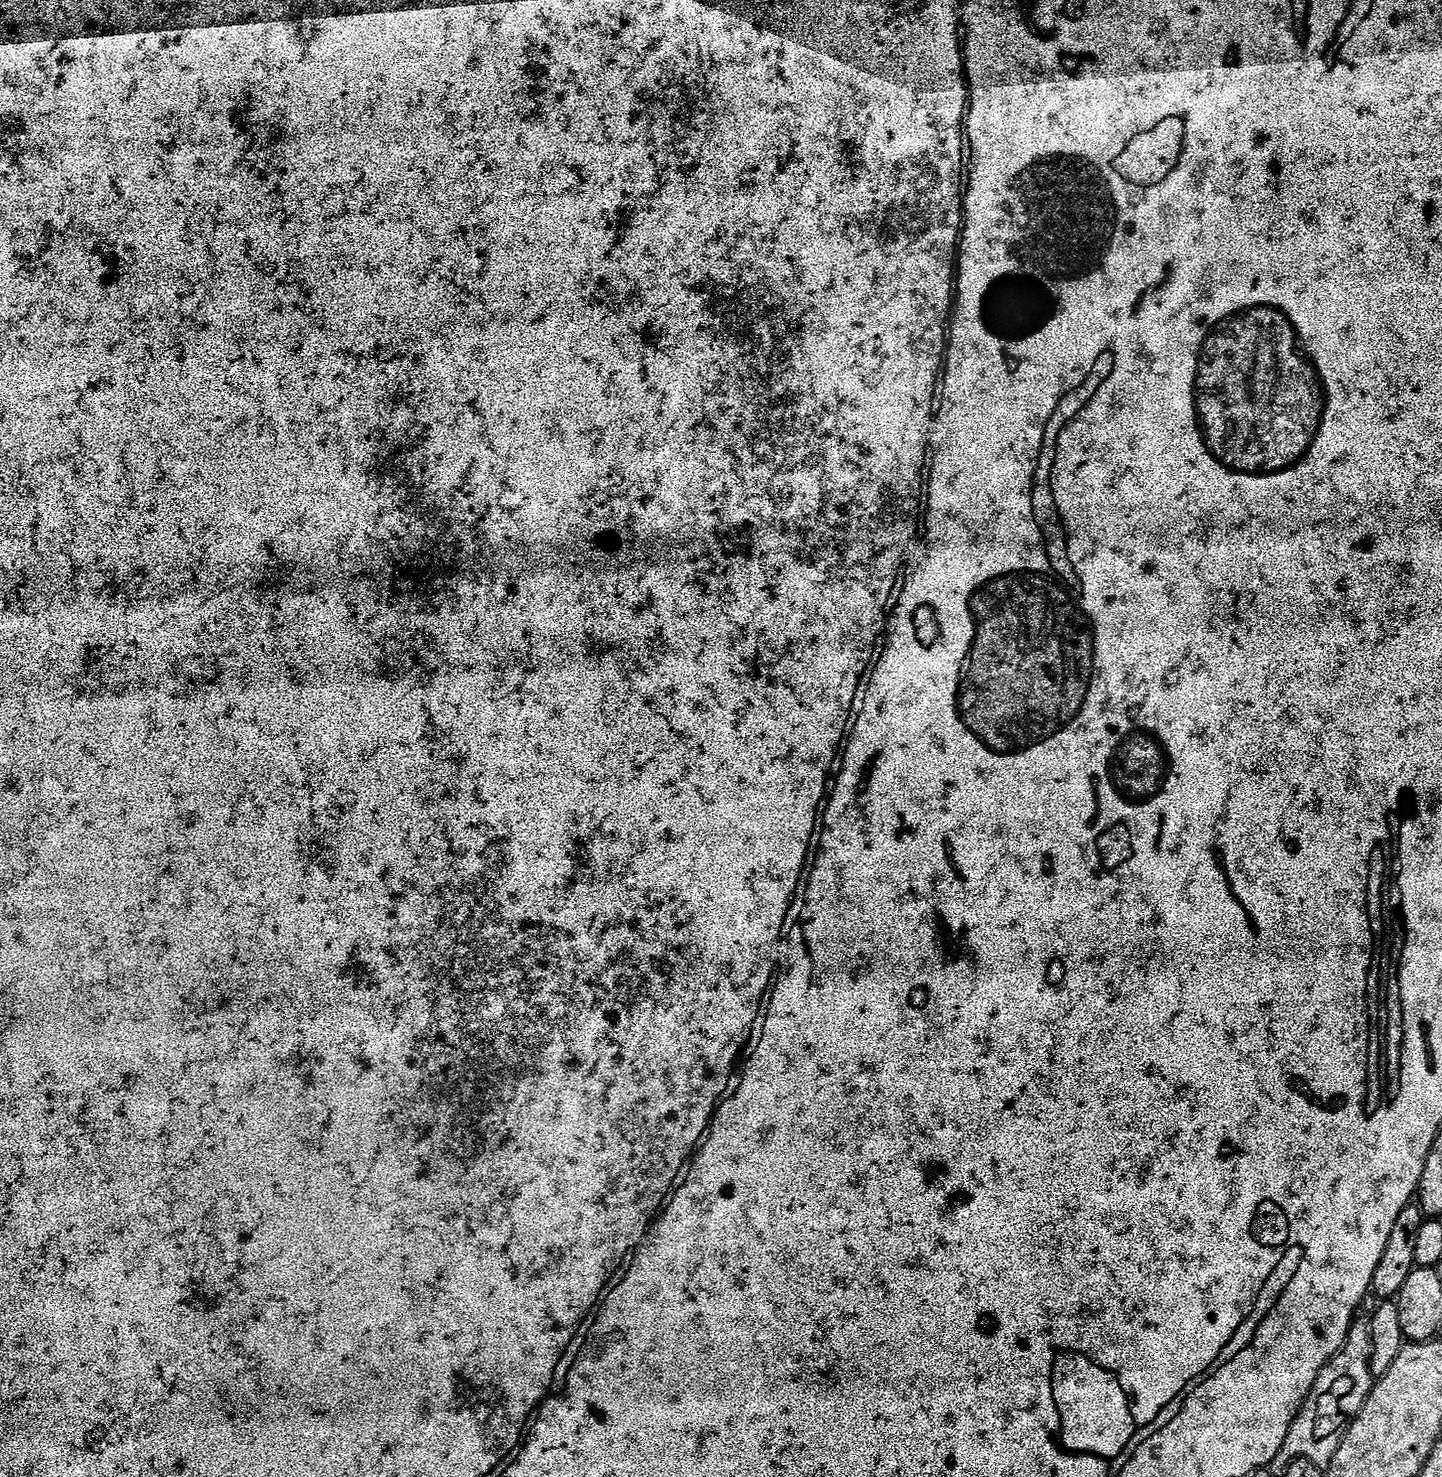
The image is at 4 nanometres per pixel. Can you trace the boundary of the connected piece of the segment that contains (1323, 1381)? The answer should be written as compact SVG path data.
M1356 1324L1340 1353L1329 1364L1327 1361L1312 1378L1310 1387L1301 1401L1302 1408L1300 1412L1298 1410L1295 1413L1290 1424L1293 1436L1324 1440L1336 1430L1338 1432L1340 1425L1338 1426L1336 1420L1342 1412L1342 1402L1355 1392L1359 1382L1365 1380L1368 1368L1370 1369L1370 1332L1365 1325L1363 1328L1362 1325Z

